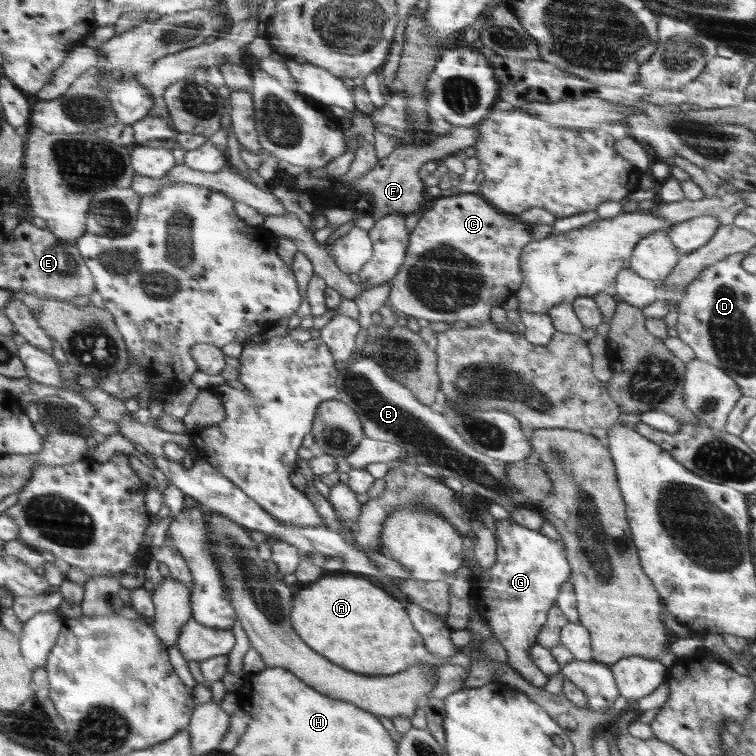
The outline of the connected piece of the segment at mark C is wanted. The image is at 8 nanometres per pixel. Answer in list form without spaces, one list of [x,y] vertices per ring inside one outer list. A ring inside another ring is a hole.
[[[460,193],[459,195],[451,195],[449,197],[440,197],[433,202],[432,206],[421,214],[420,220],[413,228],[413,231],[409,233],[409,243],[406,253],[406,258],[396,273],[396,277],[392,279],[392,290],[390,290],[389,301],[393,308],[402,311],[405,315],[415,317],[418,320],[426,320],[428,322],[444,322],[452,324],[454,322],[466,322],[466,323],[482,323],[489,322],[491,319],[491,311],[494,308],[502,307],[506,300],[510,299],[521,288],[522,285],[522,271],[520,266],[520,255],[522,249],[531,240],[531,226],[518,220],[517,217],[506,213],[495,205],[492,205],[488,200],[482,197],[480,194],[472,193]]]

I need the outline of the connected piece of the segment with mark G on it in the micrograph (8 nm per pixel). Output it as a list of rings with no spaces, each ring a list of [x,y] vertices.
[[[512,519],[497,520],[495,525],[496,564],[486,570],[482,569],[477,576],[474,575],[477,612],[487,620],[486,624],[493,636],[507,650],[506,663],[529,683],[543,688],[549,678],[534,664],[529,650],[537,643],[537,636],[547,621],[547,612],[556,604],[555,598],[560,587],[570,578],[571,568],[566,557],[565,544],[563,539],[554,541],[540,533],[540,530],[526,528]]]

